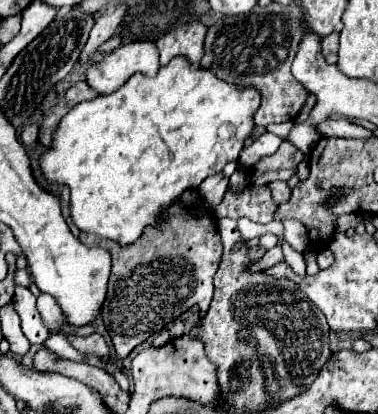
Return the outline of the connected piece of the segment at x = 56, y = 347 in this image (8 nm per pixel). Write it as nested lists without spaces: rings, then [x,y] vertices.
[[[52,334],[48,340],[44,340],[44,346],[52,352],[56,352],[60,358],[66,358],[66,360],[78,360],[78,362],[88,362],[88,364],[94,364],[98,368],[104,368],[104,364],[96,358],[96,356],[82,356],[66,338],[64,334]]]

